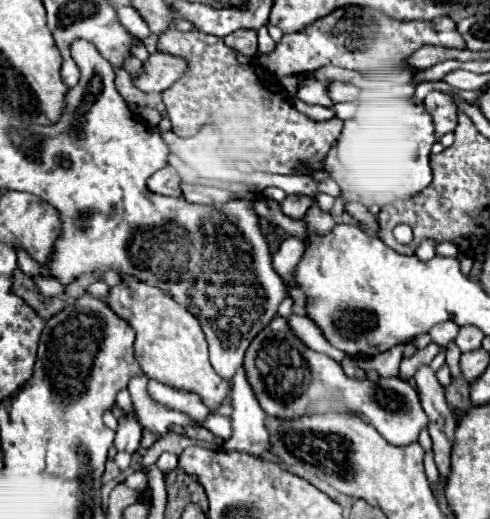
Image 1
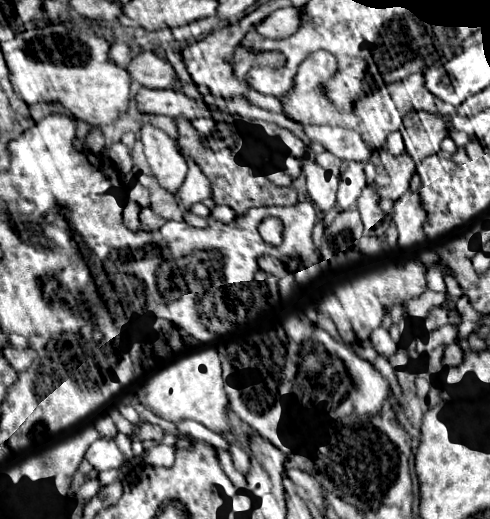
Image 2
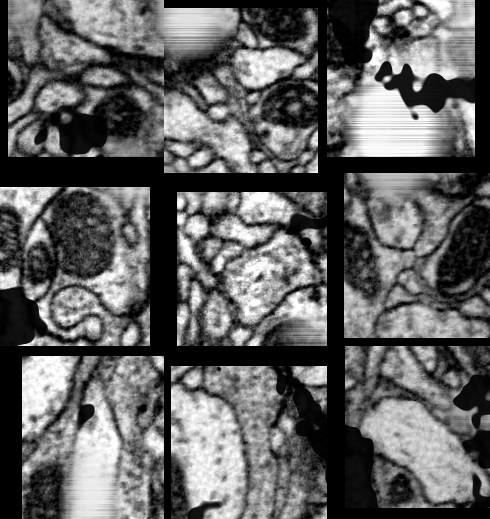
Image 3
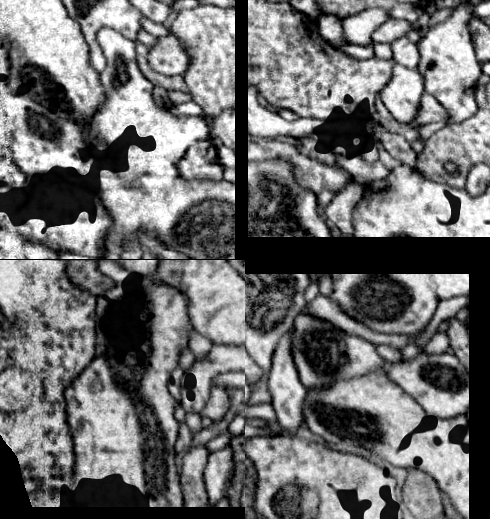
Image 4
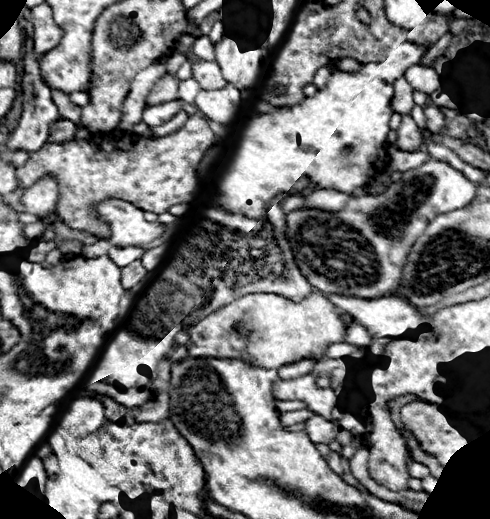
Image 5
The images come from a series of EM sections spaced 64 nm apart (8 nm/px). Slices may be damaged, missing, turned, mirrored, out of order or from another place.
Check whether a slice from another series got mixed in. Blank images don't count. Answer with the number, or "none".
3

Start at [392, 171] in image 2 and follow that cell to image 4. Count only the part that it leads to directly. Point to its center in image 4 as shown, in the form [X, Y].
[488, 46]

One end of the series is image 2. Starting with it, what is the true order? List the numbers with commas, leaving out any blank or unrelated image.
2, 5, 1, 4

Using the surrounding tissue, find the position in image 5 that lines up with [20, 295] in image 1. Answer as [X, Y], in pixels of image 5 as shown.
[131, 423]

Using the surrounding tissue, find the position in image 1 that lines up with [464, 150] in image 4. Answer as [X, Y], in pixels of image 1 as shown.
[416, 218]

